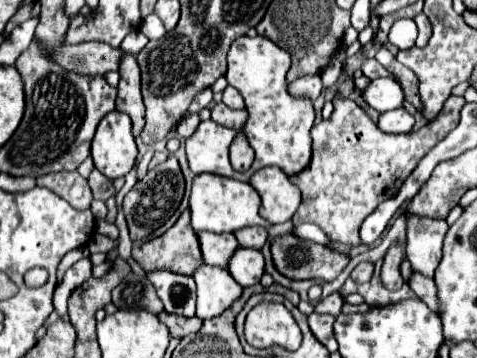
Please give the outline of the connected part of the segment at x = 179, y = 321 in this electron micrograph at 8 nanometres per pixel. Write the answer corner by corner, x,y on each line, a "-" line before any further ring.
162,312
158,318
160,318
160,322
164,322
168,326
170,336
174,336
174,338
184,338
192,332
198,332
200,326
202,326
202,320
198,316
184,318
184,316
174,316
174,314

